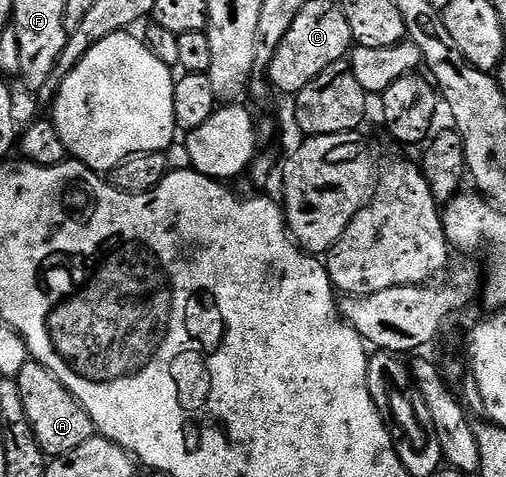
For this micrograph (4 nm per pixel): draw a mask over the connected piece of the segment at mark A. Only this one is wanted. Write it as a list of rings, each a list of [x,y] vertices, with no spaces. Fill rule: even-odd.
[[[25,363],[16,380],[23,397],[27,421],[46,456],[66,455],[79,449],[79,445],[83,445],[88,439],[94,438],[95,428],[83,405],[79,405],[77,398],[41,363]]]

